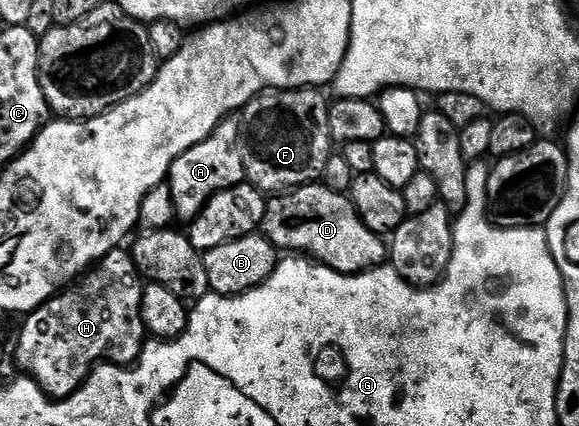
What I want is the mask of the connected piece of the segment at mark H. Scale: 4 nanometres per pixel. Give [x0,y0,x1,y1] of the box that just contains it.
[16,249,146,399]

